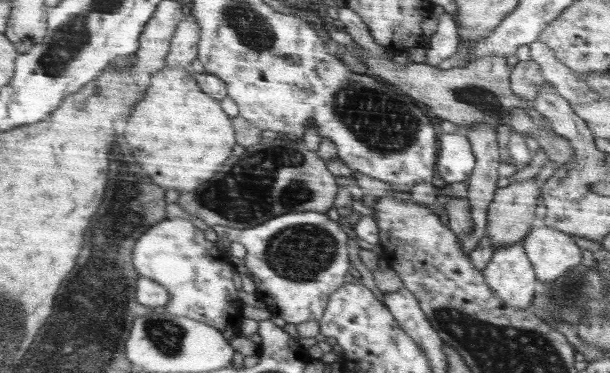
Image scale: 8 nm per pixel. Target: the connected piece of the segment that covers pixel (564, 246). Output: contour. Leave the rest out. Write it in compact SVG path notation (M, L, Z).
M548 226L529 231L522 240L522 246L537 282L554 282L581 263L582 252L574 241L572 235Z

